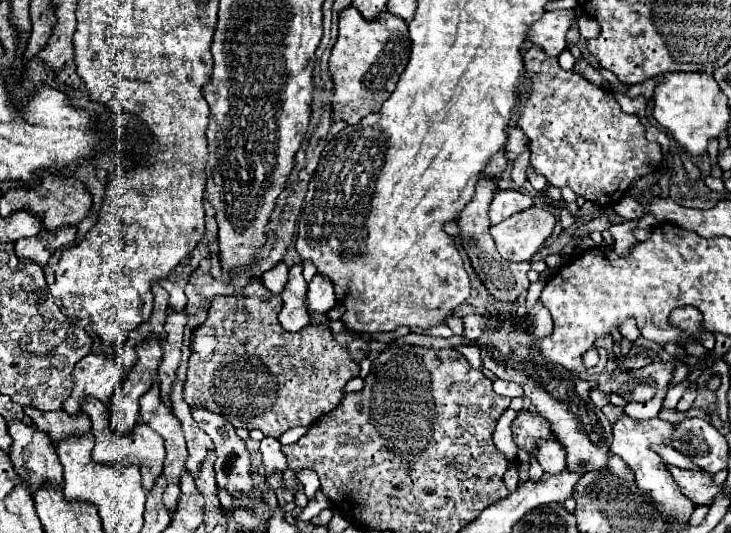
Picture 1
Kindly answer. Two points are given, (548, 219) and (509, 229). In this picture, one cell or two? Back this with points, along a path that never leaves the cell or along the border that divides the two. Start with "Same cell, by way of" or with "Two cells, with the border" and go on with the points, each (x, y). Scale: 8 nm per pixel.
Same cell, by way of (514, 234)

